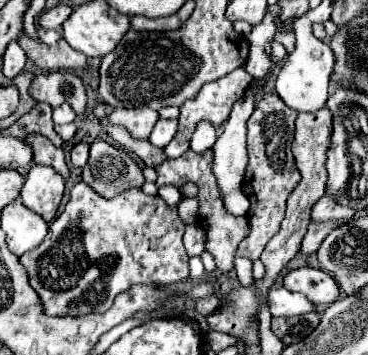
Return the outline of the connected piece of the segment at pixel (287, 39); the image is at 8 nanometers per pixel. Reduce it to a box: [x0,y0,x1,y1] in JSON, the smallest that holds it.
[275,23,295,51]

